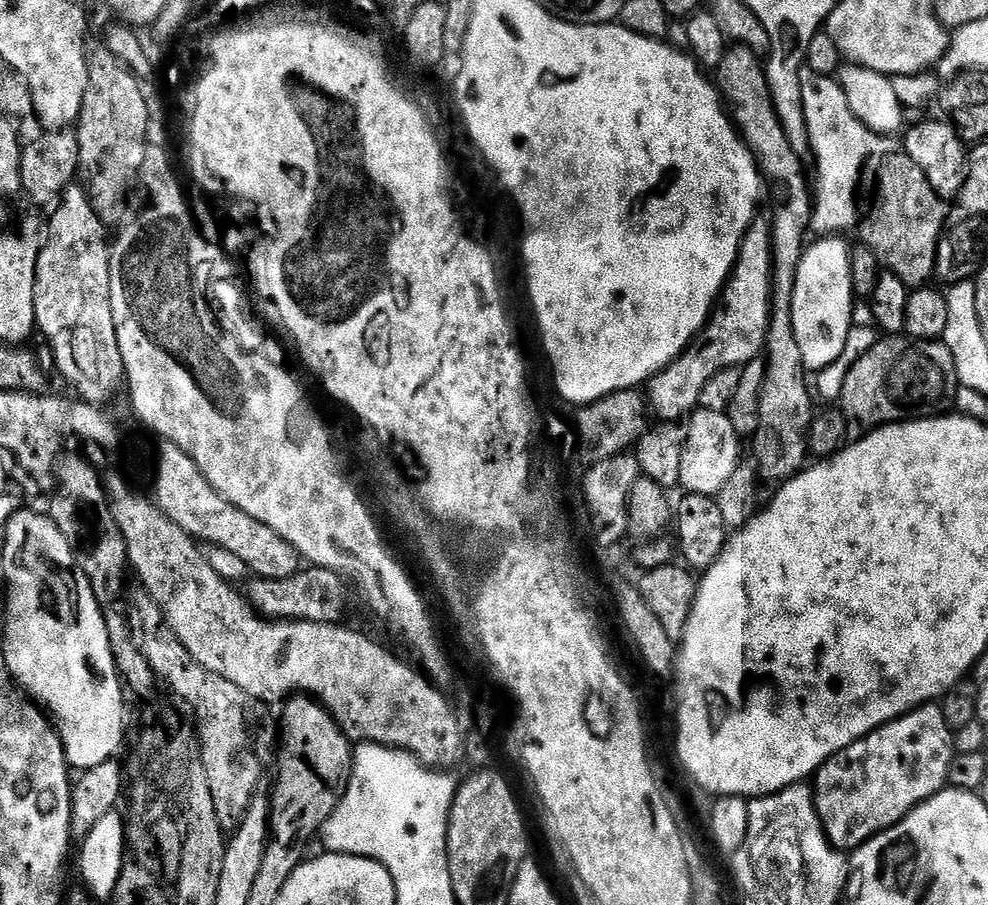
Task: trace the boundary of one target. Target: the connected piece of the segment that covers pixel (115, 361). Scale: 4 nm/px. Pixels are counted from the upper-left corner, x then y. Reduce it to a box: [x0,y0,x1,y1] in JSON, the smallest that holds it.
[34,186,125,406]

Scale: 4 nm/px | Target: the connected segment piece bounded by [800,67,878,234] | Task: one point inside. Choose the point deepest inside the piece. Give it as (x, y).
(827, 114)

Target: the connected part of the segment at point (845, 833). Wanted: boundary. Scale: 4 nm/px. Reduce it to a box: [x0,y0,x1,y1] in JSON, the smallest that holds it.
[812,702,954,850]

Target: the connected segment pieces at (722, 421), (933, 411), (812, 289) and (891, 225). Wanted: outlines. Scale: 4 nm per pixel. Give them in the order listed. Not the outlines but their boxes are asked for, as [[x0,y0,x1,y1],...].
[[679,410,741,497],[838,334,958,430],[792,238,852,373],[858,150,945,290]]

